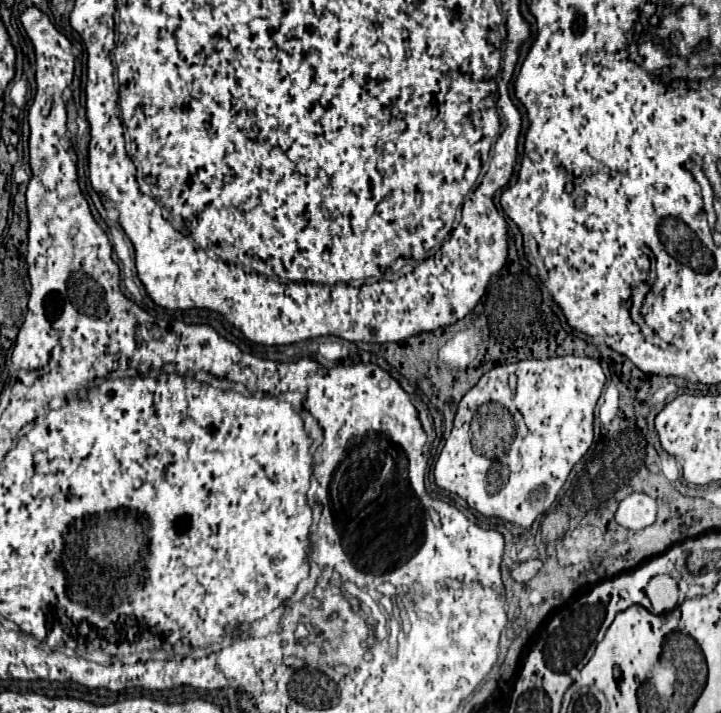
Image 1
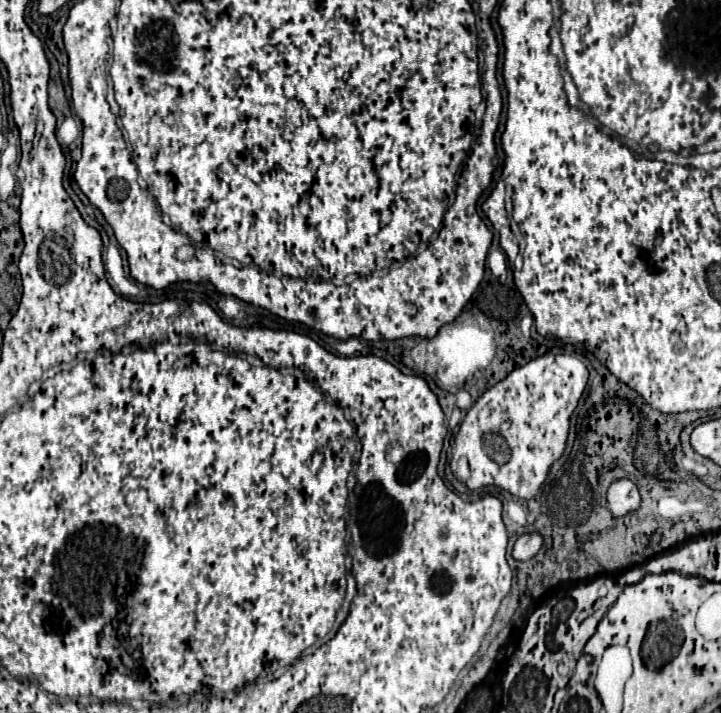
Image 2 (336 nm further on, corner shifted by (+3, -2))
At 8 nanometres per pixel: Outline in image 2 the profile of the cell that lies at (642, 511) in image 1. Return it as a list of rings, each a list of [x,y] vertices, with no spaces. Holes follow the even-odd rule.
[[[618,480],[608,488],[608,508],[614,516],[626,516],[638,510],[642,504],[640,490],[630,480]]]

